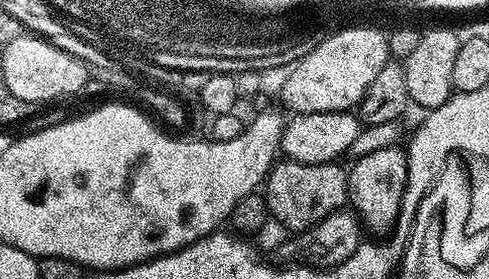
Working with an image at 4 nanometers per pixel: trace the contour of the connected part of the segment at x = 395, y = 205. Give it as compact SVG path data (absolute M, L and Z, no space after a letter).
M398 146L387 150L374 150L372 154L363 154L352 161L353 168L348 169L349 199L352 211L356 212L362 225L377 235L384 237L393 231L393 223L401 213L403 194L407 186L406 149Z

